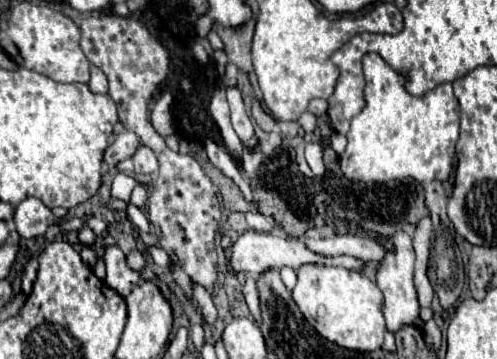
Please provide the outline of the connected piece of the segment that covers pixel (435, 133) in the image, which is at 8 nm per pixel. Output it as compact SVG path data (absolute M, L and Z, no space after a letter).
M368 53L364 57L364 77L366 77L366 107L360 115L352 119L350 131L348 131L348 147L346 153L340 155L340 171L350 181L362 181L362 183L386 183L392 179L416 179L420 183L424 181L446 181L452 165L454 165L454 147L458 141L458 119L460 119L460 107L458 99L452 93L450 83L442 83L436 89L428 91L424 97L412 97L404 89L404 79L400 73L396 73L382 57L376 53Z

